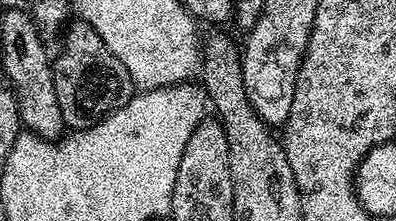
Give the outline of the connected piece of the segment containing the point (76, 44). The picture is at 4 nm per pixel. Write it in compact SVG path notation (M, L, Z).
M72 20L62 30L62 37L63 50L60 51L59 57L57 53L53 61L57 70L55 75L57 103L61 103L63 123L68 130L88 129L96 125L101 119L105 119L108 113L125 107L125 103L129 103L129 99L135 96L137 86L131 82L129 71L125 71L121 59L117 59L117 55L113 55L113 51L109 51L109 47L105 47L101 35L97 35L97 31L93 31L93 27L88 21Z

